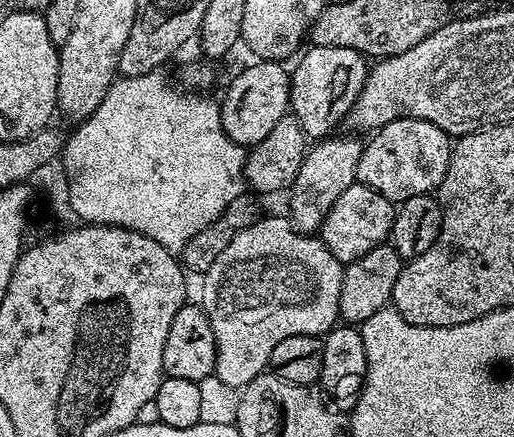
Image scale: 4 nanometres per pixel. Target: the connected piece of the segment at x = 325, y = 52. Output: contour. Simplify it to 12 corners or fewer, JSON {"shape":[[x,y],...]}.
{"shape":[[311,46],[290,71],[288,111],[318,141],[349,114],[368,63]]}

